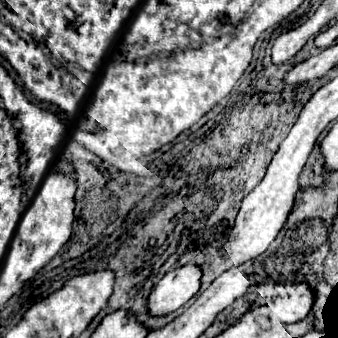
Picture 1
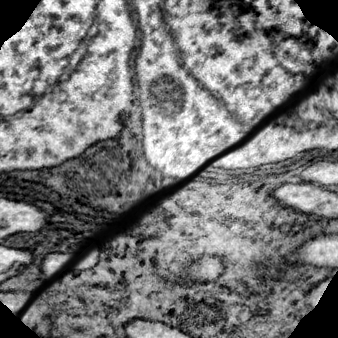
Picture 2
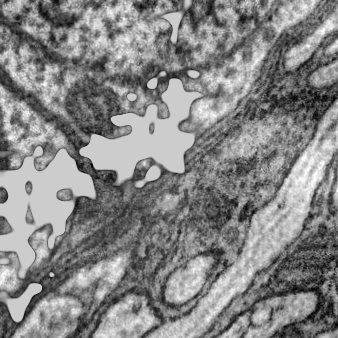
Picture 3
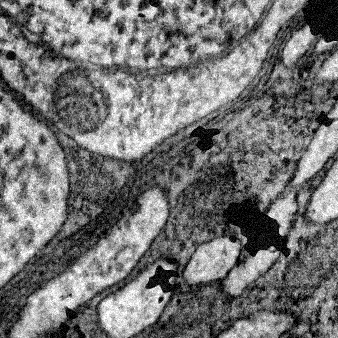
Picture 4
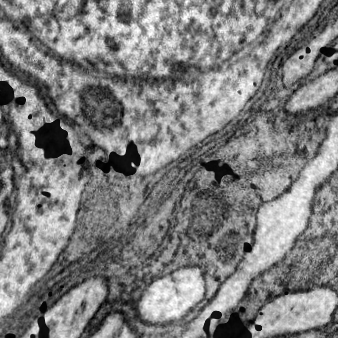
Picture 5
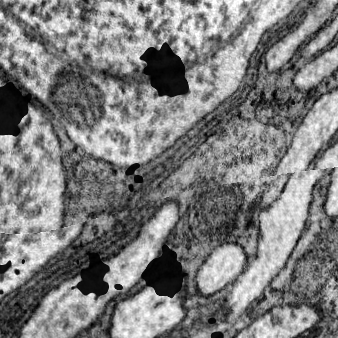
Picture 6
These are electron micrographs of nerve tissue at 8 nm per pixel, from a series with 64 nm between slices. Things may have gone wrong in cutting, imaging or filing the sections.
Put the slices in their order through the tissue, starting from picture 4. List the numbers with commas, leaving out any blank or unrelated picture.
4, 6, 3, 1, 5, 2

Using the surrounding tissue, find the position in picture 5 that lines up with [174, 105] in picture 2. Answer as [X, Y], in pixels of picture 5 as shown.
[116, 115]

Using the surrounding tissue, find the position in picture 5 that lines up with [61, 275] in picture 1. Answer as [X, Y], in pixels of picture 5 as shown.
[63, 275]

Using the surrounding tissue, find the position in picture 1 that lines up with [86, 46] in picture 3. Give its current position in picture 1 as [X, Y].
[93, 49]

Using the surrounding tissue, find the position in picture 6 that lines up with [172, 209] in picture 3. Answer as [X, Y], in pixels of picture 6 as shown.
[184, 210]

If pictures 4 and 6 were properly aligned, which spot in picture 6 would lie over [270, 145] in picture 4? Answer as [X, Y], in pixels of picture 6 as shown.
[259, 142]

